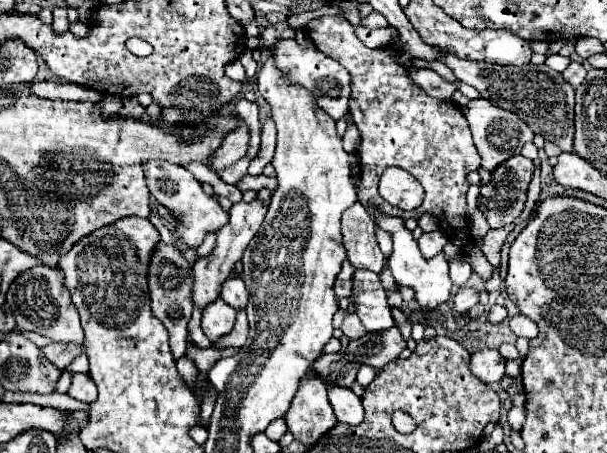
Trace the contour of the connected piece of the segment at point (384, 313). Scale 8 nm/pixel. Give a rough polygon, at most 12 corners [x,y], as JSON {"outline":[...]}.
{"outline":[[357,270],[355,314],[367,332],[395,326],[379,274]]}

